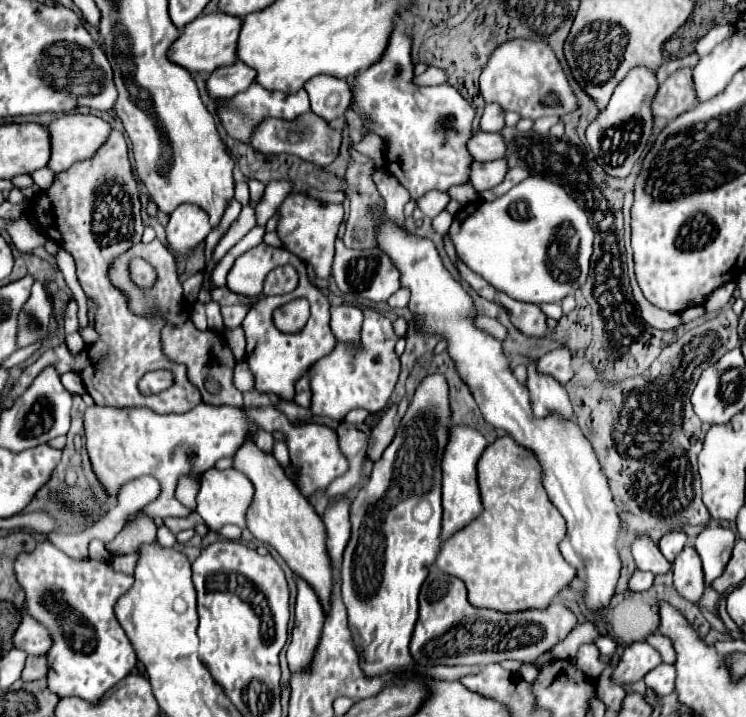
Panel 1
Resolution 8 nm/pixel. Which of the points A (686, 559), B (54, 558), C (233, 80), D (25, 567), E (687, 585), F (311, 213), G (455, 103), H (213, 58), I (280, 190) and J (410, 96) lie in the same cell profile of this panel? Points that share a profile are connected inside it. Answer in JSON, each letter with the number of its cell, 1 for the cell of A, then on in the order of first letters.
{"A":1,"B":2,"C":3,"D":2,"E":1,"F":4,"G":5,"H":6,"I":7,"J":5}

